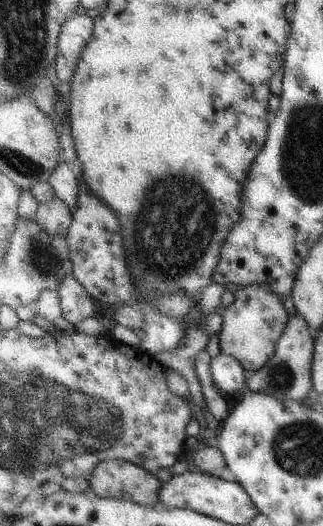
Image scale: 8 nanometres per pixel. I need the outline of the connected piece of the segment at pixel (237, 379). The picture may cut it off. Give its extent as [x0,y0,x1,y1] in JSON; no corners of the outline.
[212,352,247,395]

